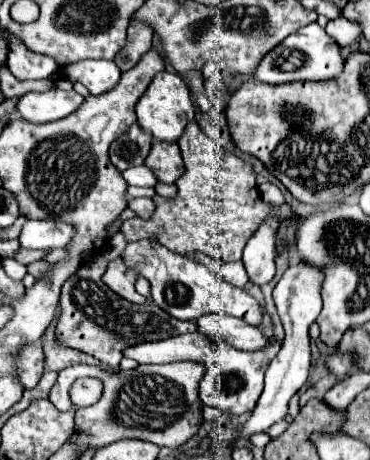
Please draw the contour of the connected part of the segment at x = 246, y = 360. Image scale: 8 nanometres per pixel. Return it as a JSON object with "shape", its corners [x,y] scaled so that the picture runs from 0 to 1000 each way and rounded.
{"shape":[[[538,724],[484,728],[419,746],[381,746],[365,754],[349,754],[338,763],[338,776],[365,780],[370,789],[473,789],[473,785],[527,785],[554,798],[554,815],[538,833],[538,867],[549,880],[586,885],[603,898],[624,902],[657,902],[678,898],[684,880],[695,876],[705,850],[711,850],[711,815],[722,807],[722,793],[759,759],[759,741],[732,737],[711,759],[700,763],[646,763],[630,754],[614,754],[608,746],[570,746],[570,737],[549,737]]]}

